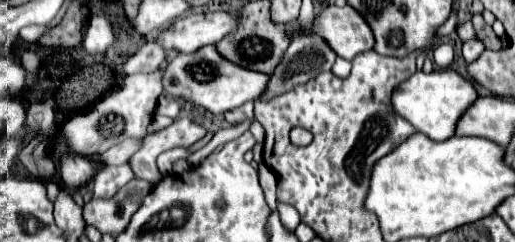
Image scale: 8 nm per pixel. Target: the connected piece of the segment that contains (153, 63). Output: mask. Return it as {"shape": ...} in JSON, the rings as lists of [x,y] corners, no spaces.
{"shape":[[[147,43],[135,55],[131,55],[127,59],[127,63],[123,65],[123,73],[125,75],[153,73],[165,61],[165,57],[167,57],[167,53],[163,53],[163,49],[159,49],[159,45]]]}

